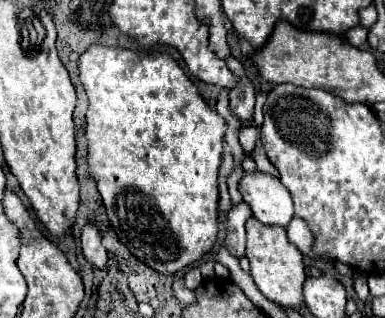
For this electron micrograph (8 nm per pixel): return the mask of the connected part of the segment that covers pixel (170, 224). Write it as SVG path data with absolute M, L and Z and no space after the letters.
M92 45L82 57L80 57L80 81L86 89L88 95L88 111L86 111L86 139L88 139L88 163L90 163L90 173L98 179L98 191L104 199L106 213L110 219L110 225L118 239L130 249L130 253L146 263L150 269L162 275L176 275L182 269L190 267L192 263L200 261L206 253L212 251L218 235L218 167L222 163L222 139L226 133L226 121L210 109L204 99L198 95L196 85L186 77L186 73L180 69L180 65L166 53L160 55L144 55L136 53L124 47L102 47L102 45Z

